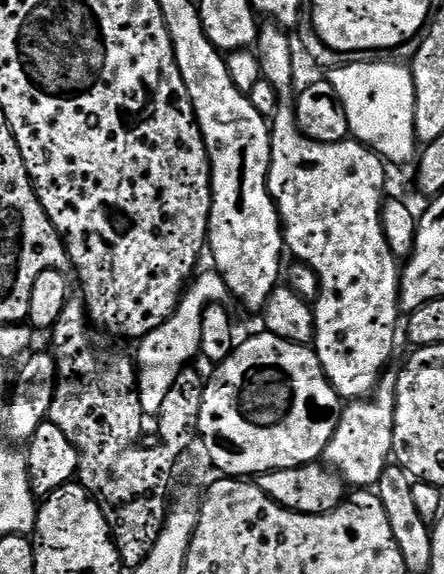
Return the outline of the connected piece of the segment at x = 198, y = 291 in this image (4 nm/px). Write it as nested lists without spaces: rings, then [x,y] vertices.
[[[212,272],[194,286],[181,297],[174,313],[158,329],[139,339],[140,351],[134,354],[134,361],[138,367],[136,390],[140,393],[140,408],[145,415],[156,416],[160,412],[179,374],[191,363],[188,361],[192,357],[196,358],[200,354],[204,310],[212,303],[223,303],[229,297],[226,284]]]

